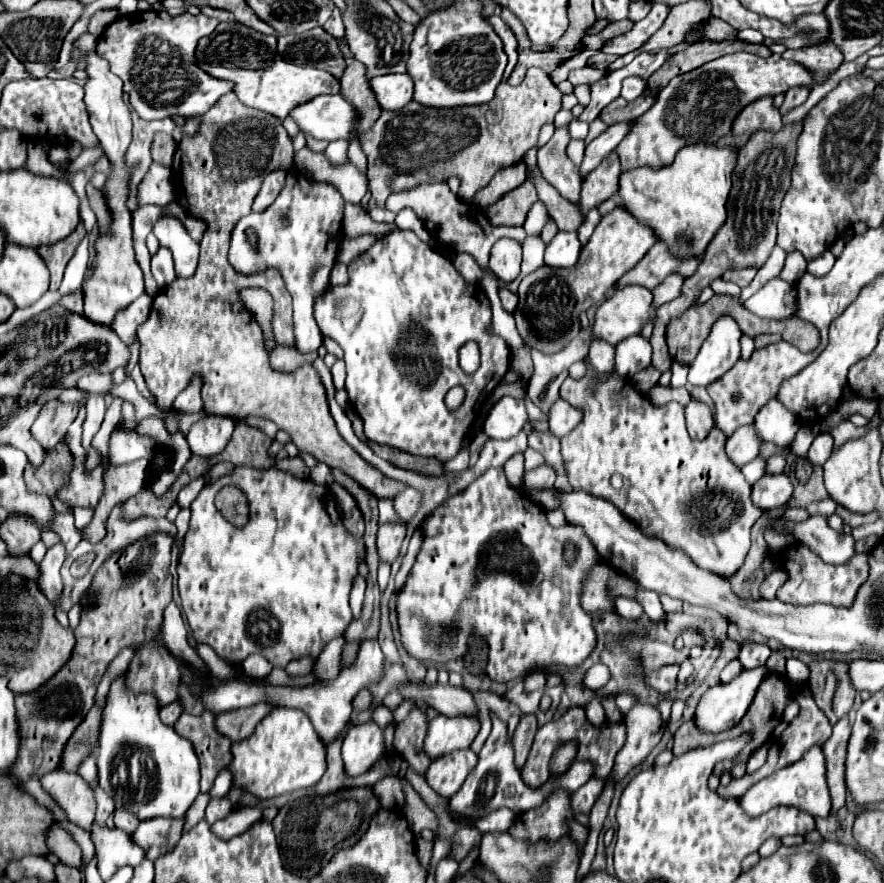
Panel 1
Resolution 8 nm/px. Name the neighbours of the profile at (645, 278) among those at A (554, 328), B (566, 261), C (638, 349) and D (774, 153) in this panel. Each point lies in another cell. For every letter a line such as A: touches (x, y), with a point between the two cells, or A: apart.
A: touches (636, 263)
B: apart
C: apart
D: touches (696, 270)

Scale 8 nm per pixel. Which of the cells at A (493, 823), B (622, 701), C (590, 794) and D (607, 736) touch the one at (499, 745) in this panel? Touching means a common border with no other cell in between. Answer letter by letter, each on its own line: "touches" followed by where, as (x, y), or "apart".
A: touches (496, 809)
B: apart
C: touches (582, 785)
D: touches (527, 785)

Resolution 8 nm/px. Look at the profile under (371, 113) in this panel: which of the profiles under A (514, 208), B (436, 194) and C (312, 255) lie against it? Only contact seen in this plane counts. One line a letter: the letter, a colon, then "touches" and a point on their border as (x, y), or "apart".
A: apart
B: apart
C: apart

